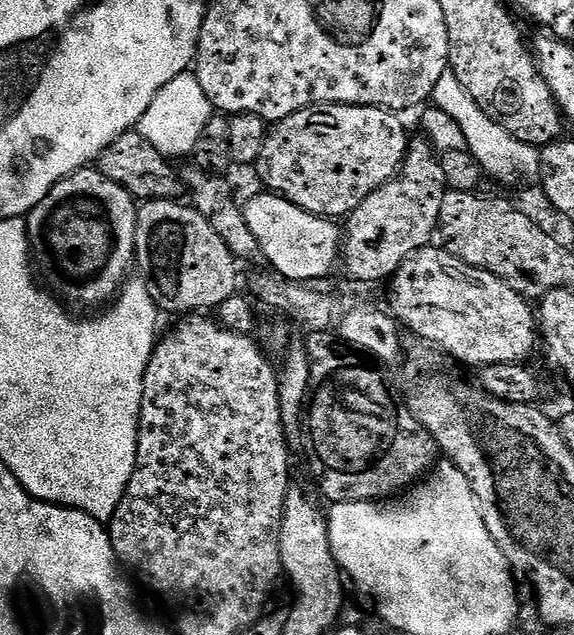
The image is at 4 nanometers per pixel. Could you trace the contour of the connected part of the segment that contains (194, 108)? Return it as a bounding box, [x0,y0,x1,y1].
[139,71,215,158]

